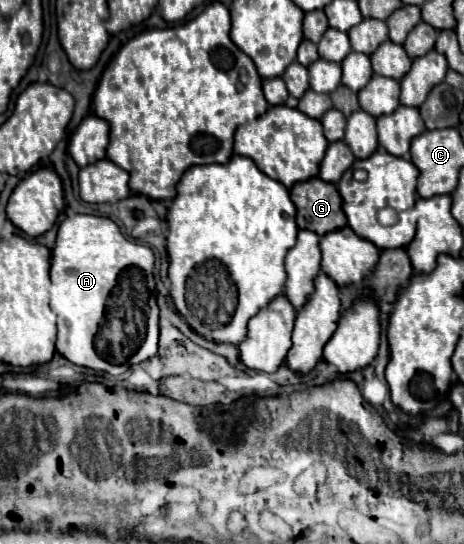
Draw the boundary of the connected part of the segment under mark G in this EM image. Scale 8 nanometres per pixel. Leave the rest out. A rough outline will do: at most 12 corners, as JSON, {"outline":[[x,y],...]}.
{"outline":[[322,178],[290,188],[298,228],[346,226],[338,188]]}

